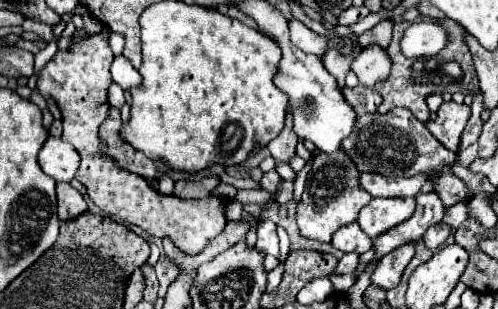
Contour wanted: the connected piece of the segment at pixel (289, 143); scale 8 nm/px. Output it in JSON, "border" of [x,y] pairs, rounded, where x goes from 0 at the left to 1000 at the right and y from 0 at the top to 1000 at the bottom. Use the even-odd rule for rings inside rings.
{"border":[[[576,362],[572,414],[552,453],[536,466],[536,479],[556,531],[580,531],[580,518],[592,505],[592,472],[596,472],[596,440],[584,427],[584,362]]]}

